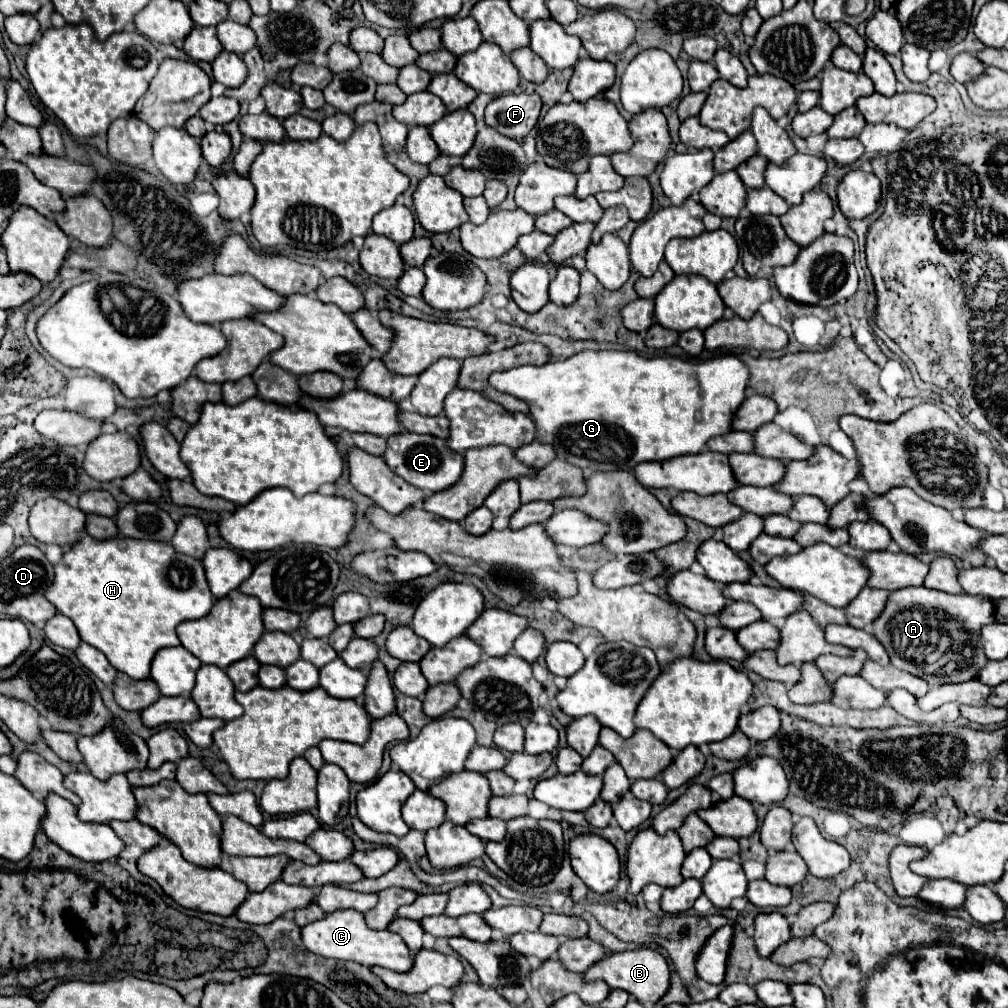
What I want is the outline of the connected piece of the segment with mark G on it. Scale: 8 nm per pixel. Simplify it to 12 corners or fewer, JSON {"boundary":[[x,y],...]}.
{"boundary":[[580,352],[490,376],[578,468],[728,434],[748,366]]}

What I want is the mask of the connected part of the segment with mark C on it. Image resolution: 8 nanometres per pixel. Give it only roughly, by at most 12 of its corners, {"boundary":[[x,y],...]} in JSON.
{"boundary":[[336,910],[304,926],[318,956],[410,972],[398,934],[368,928],[364,914]]}

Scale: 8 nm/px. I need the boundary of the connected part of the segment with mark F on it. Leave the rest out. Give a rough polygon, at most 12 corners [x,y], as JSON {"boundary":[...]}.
{"boundary":[[504,94],[486,124],[522,140],[538,122],[538,94]]}

